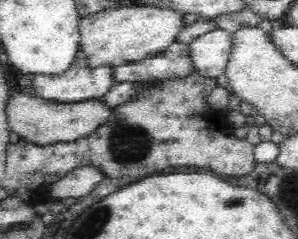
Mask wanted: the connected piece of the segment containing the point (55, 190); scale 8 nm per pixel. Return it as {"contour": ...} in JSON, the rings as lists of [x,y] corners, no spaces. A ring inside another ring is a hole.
{"contour":[[[82,167],[47,183],[47,196],[51,199],[87,196],[105,177],[91,167]]]}

